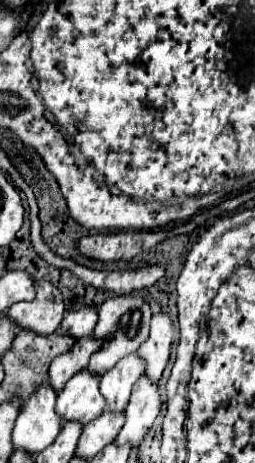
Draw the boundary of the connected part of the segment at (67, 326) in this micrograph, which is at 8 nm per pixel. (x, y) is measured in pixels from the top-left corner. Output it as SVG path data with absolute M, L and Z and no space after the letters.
M86 307L82 311L72 311L64 317L62 325L58 327L60 335L70 335L74 339L90 337L94 331L94 325L98 321L98 311L96 307Z

